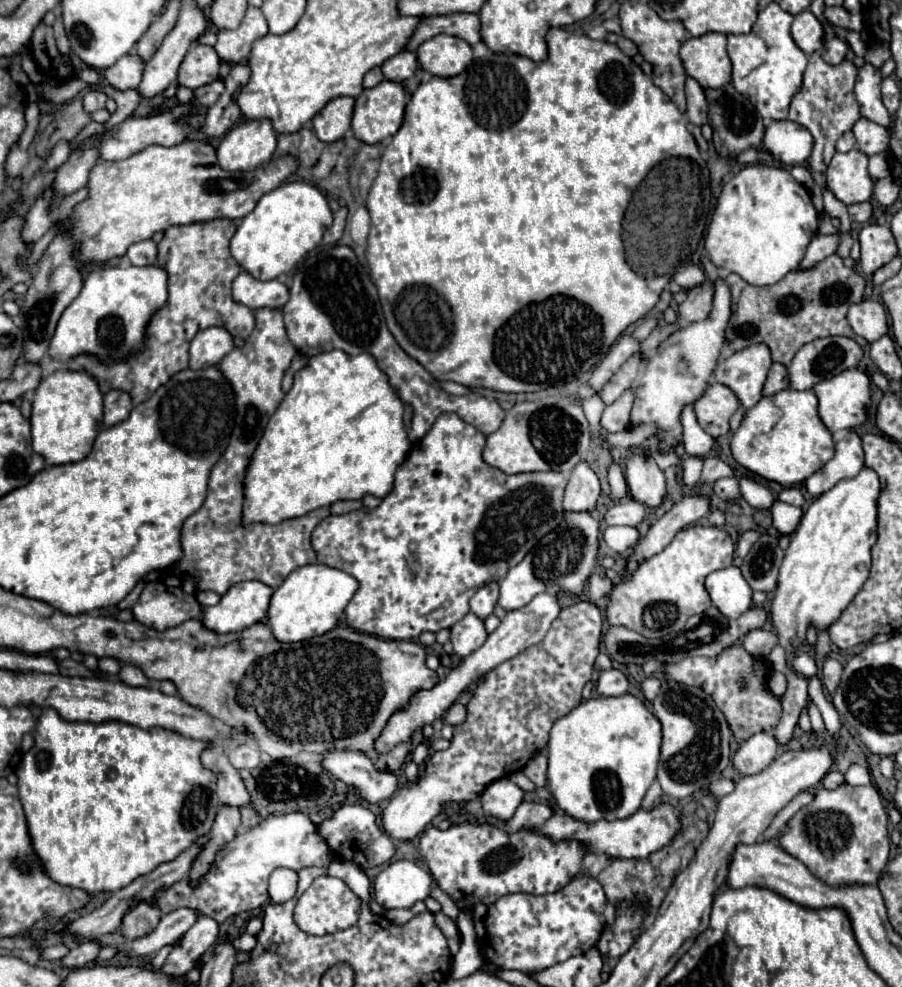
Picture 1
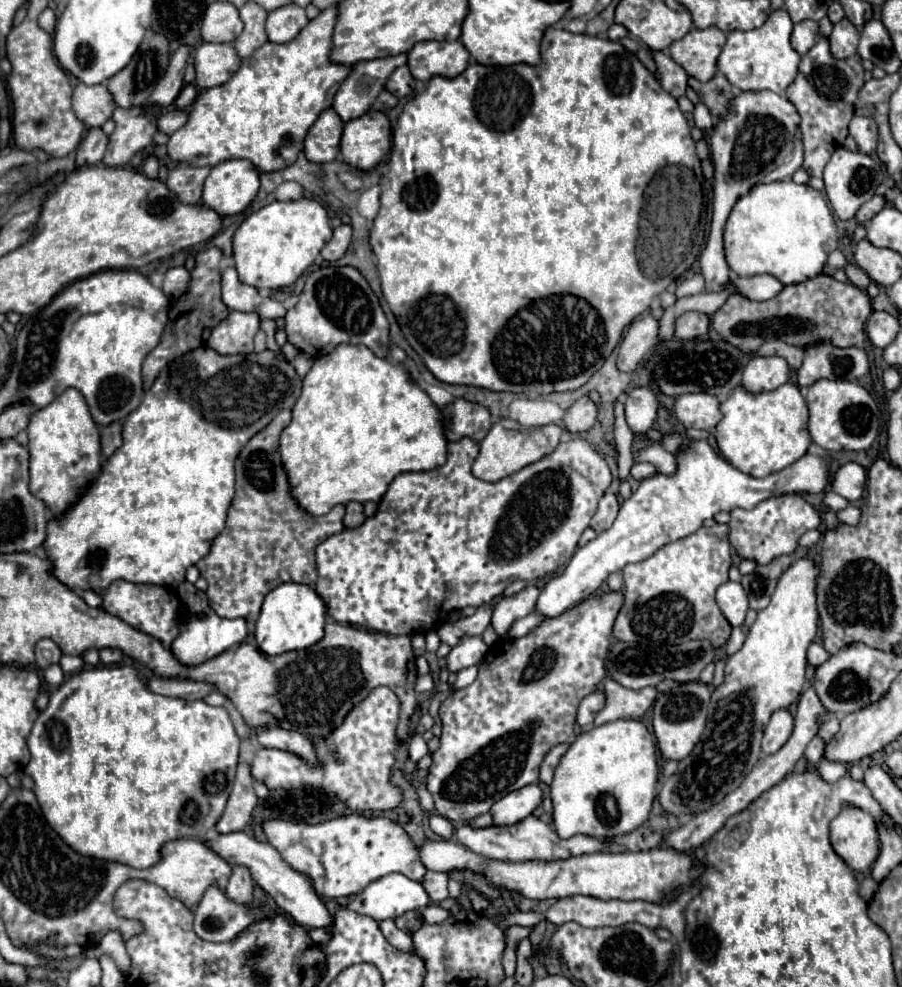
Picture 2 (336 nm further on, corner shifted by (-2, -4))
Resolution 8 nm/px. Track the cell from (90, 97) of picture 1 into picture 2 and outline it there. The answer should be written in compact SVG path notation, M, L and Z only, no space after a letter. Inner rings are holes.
M89 129L77 149L77 157L75 157L77 167L99 163L103 159L105 149L107 149L107 139L109 137L101 129Z

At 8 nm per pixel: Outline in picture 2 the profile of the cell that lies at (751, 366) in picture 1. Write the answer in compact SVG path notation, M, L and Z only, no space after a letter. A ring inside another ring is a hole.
M753 357L743 371L743 387L751 393L773 391L785 385L789 377L791 371L783 357Z

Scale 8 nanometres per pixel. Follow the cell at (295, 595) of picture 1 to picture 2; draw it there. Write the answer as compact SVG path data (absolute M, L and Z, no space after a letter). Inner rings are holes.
M283 583L267 593L261 615L255 625L255 641L265 655L281 655L285 651L307 649L323 637L325 625L325 603L309 585Z

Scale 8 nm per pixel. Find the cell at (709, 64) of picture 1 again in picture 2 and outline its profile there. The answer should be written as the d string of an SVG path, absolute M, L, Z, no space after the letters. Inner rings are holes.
M717 27L693 29L683 39L669 45L669 55L687 75L709 81L717 71L717 57L725 45L725 33Z

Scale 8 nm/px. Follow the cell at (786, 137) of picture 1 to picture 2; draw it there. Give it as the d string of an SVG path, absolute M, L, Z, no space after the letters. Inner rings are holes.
M741 91L727 105L727 113L717 119L709 145L711 159L715 165L715 197L713 197L713 219L707 247L703 249L699 263L705 277L707 289L723 289L729 281L729 265L723 253L723 227L735 205L735 201L745 195L751 187L761 183L779 181L791 177L801 167L801 137L799 137L801 117L795 105L771 91Z

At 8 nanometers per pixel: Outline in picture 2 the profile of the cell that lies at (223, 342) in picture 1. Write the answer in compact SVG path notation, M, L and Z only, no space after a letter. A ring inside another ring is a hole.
M231 311L221 323L217 323L211 331L207 345L223 355L235 353L251 353L253 337L259 331L259 315Z

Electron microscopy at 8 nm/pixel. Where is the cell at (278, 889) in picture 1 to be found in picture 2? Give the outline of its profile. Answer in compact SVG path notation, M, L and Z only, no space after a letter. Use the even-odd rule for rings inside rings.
M343 815L317 825L303 825L291 821L267 821L265 835L269 845L279 849L281 857L299 873L307 873L315 881L321 897L341 899L361 893L371 881L389 873L403 873L413 881L423 881L425 871L419 861L415 843L403 831L401 825L387 817L365 817L365 815Z

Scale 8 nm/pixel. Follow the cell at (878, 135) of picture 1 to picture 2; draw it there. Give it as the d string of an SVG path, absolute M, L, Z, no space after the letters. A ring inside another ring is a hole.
M855 115L849 123L849 135L857 141L861 153L873 153L877 145L877 123L871 117Z

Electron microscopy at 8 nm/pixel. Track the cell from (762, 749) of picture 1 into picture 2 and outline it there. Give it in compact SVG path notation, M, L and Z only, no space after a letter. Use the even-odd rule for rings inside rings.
M779 709L771 715L771 721L765 727L763 735L763 753L779 751L793 731L793 715L789 709Z

